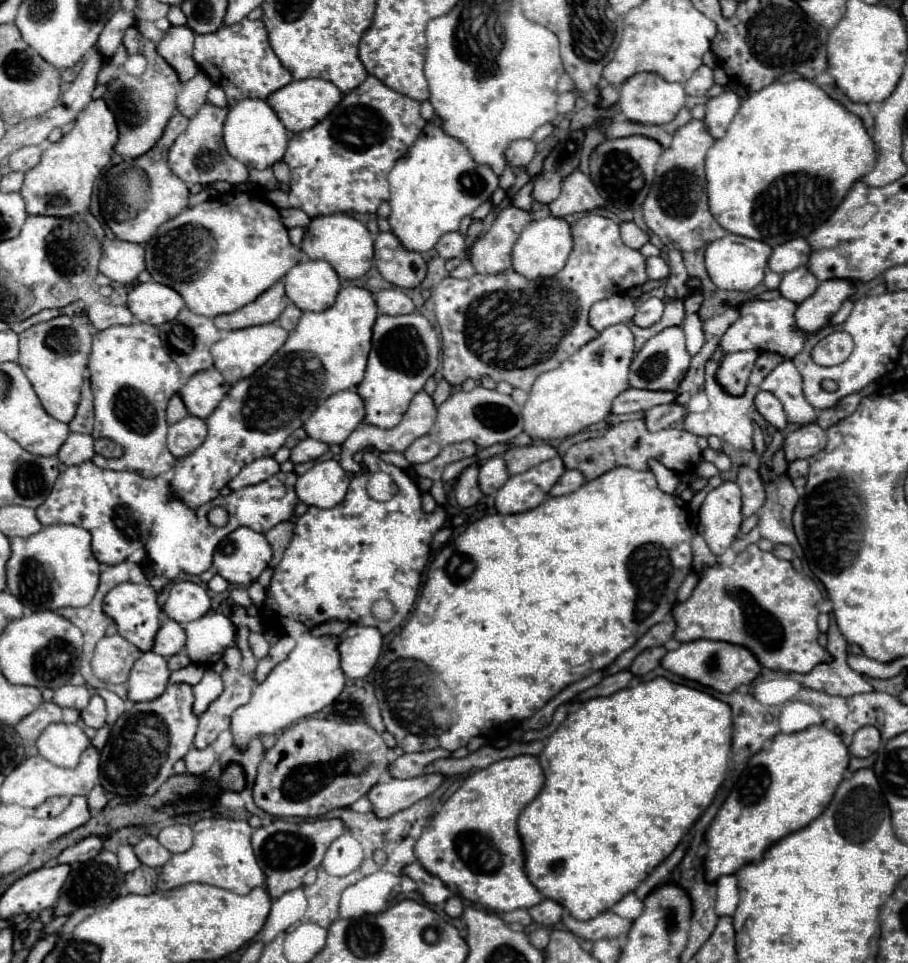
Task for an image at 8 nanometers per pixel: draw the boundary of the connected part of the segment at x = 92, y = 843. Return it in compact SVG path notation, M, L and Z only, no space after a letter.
M86 837L82 841L78 841L76 845L64 849L60 853L60 857L56 859L56 863L78 863L90 861L94 859L102 849L104 849L104 841L106 837Z

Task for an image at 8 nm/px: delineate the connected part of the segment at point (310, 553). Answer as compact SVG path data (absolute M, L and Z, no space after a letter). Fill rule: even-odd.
M384 463L380 465L382 471L390 473L392 479L396 479L398 485L398 495L392 497L392 501L386 503L376 503L374 499L368 497L366 493L366 479L370 475L370 469L366 469L362 475L354 477L350 481L350 489L340 505L334 509L318 509L310 507L304 515L300 515L294 523L294 535L290 545L284 551L282 561L274 567L272 583L268 587L268 597L266 597L266 607L274 611L276 615L284 617L294 617L298 615L300 621L312 629L322 623L330 621L348 621L352 625L372 625L378 627L382 635L390 633L396 629L404 617L410 613L414 607L416 595L418 595L418 583L422 581L424 567L430 557L430 541L436 535L438 529L446 523L442 521L422 521L422 505L420 505L420 489L416 483L410 479L406 471L402 471L396 465ZM378 599L388 599L396 607L396 615L392 621L378 621L372 617L372 603Z

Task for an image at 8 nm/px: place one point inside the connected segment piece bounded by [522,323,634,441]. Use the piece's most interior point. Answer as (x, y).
(579, 393)

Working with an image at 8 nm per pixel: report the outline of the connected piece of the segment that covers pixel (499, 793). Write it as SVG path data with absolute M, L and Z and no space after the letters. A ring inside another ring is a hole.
M518 755L512 759L502 759L492 763L486 769L474 771L462 787L436 811L430 823L424 827L424 833L414 845L416 861L430 871L430 875L438 875L442 883L450 889L452 895L468 899L472 903L480 903L482 907L496 911L514 911L514 909L530 909L542 901L542 893L528 881L524 873L524 857L522 843L516 831L516 821L520 811L540 793L544 785L544 773L540 763L532 755Z

